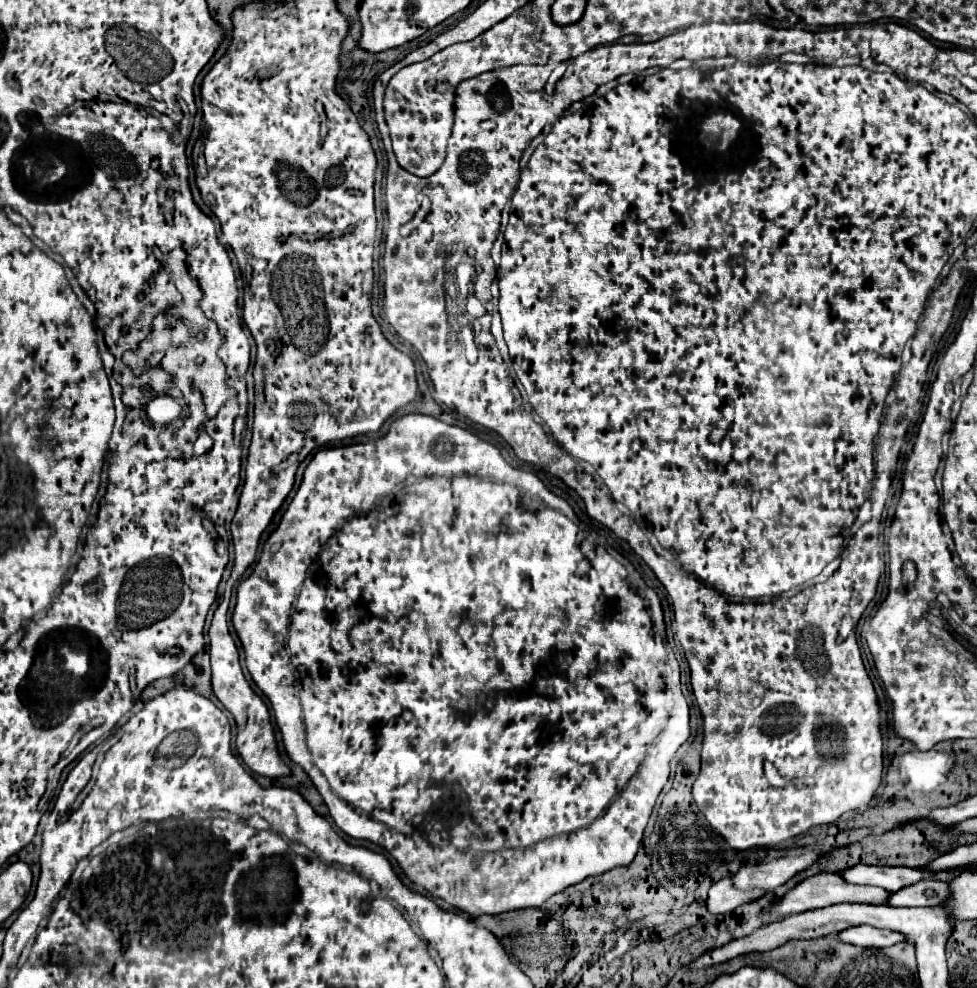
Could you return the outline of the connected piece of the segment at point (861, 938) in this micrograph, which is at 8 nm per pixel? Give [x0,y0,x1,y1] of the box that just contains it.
[836,926,906,948]

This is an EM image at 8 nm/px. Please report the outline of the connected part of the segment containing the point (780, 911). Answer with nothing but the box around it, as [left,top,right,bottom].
[770,872,890,920]

